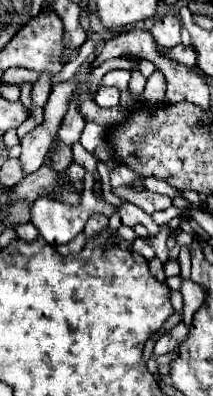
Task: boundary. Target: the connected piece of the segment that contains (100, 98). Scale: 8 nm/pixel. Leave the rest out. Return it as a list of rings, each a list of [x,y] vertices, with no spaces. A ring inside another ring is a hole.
[[[98,87],[94,93],[94,101],[100,107],[114,107],[118,105],[118,89],[116,87]]]

